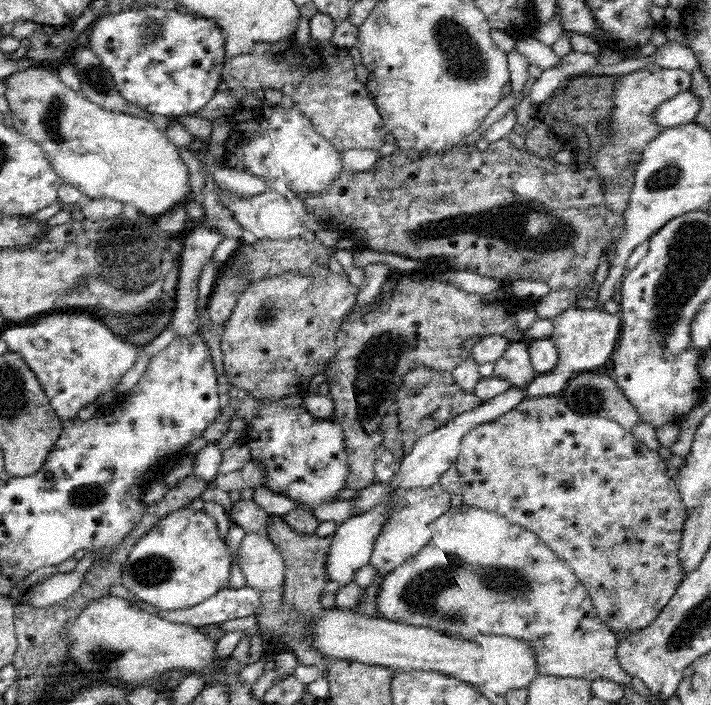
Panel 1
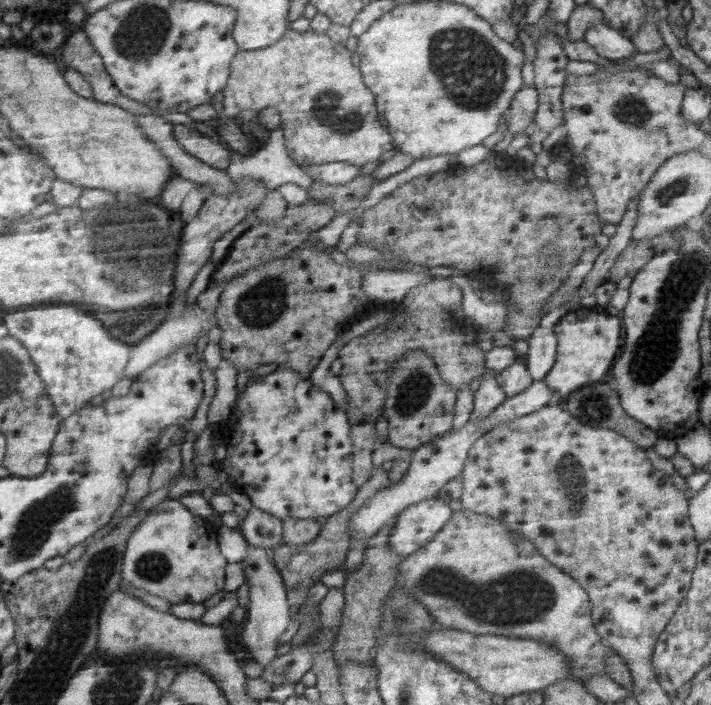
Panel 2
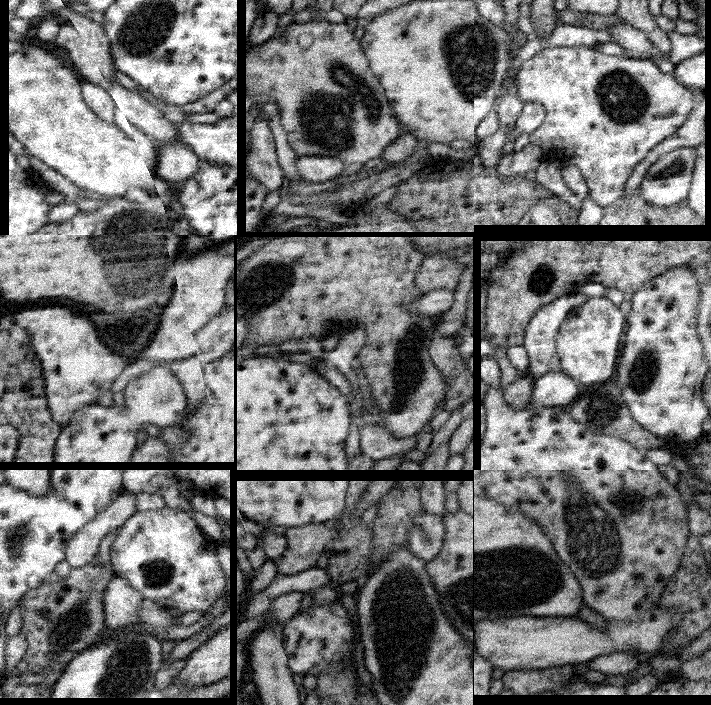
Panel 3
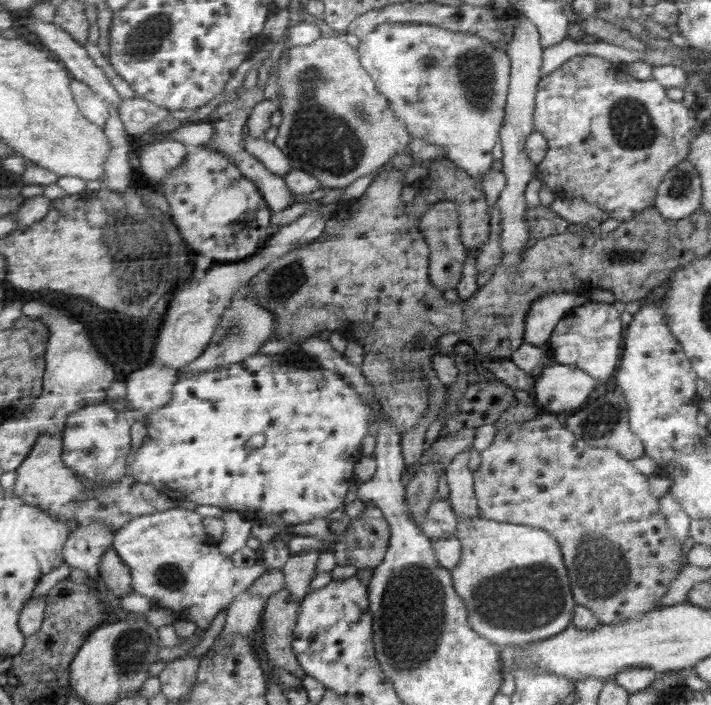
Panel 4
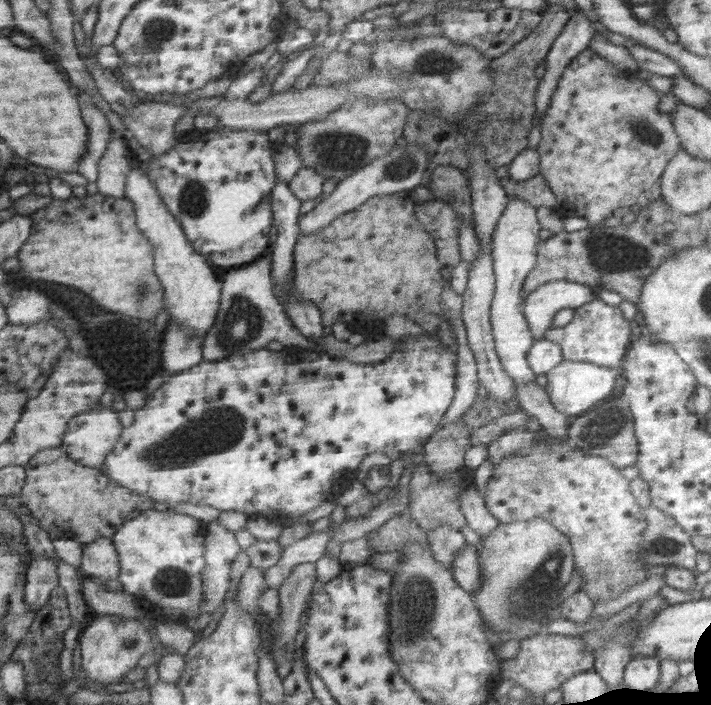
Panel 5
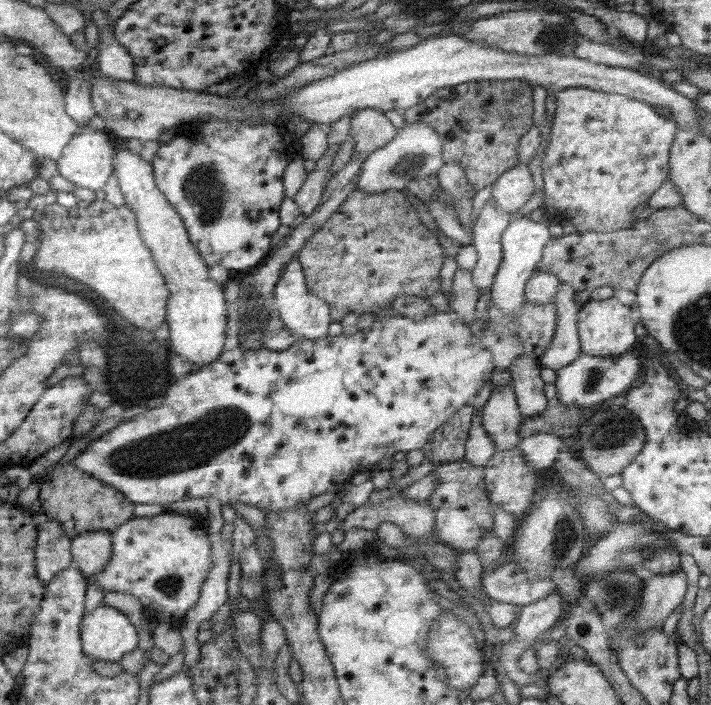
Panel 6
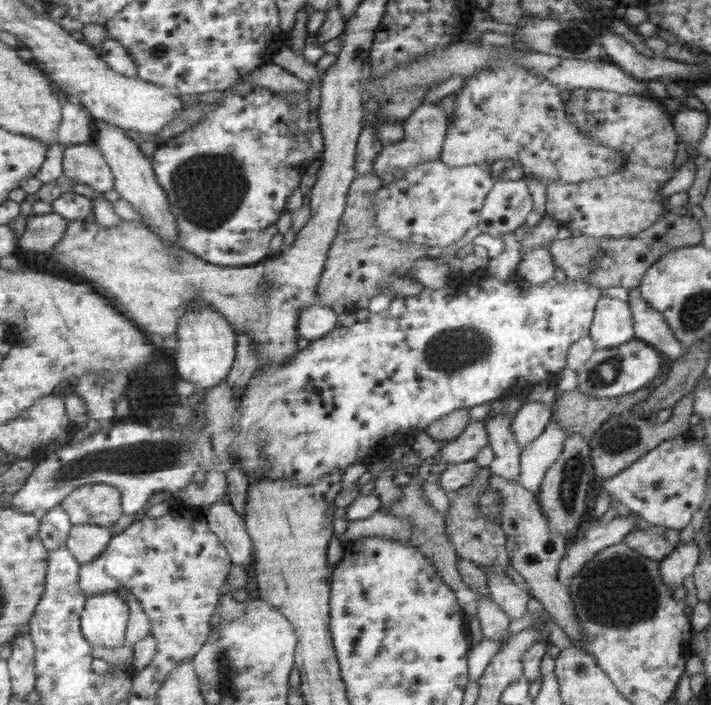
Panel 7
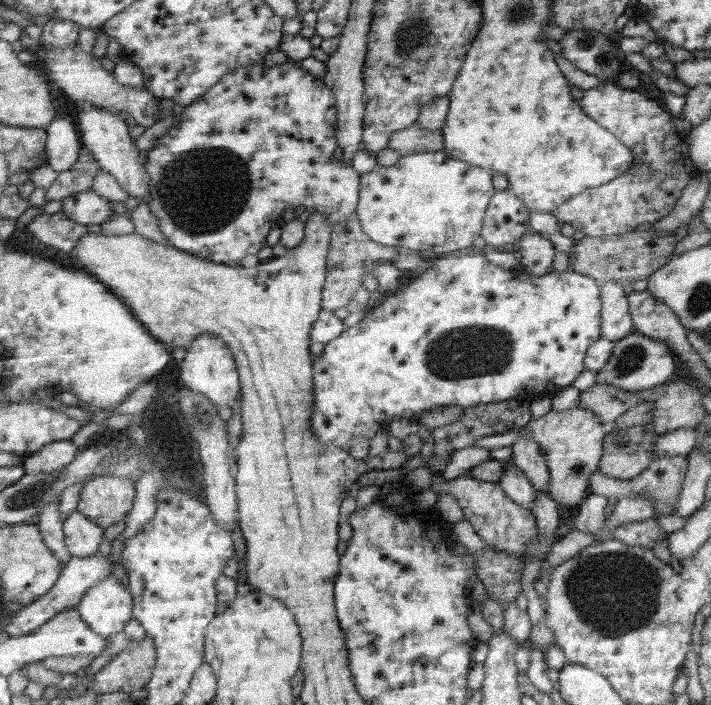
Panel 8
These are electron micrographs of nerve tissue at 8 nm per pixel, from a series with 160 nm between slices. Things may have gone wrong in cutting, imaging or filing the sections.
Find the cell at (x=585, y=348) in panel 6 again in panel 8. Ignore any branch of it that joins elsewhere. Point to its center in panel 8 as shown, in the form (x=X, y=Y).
(x=615, y=323)

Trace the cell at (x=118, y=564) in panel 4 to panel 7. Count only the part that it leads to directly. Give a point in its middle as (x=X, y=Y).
(x=87, y=543)

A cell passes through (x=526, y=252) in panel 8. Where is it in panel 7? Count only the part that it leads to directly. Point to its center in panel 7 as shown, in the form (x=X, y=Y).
(x=536, y=268)

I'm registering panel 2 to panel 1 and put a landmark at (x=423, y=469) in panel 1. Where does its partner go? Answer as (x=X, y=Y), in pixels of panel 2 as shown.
(x=425, y=475)

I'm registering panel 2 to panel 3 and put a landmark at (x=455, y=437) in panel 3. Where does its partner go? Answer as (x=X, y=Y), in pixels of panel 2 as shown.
(x=460, y=445)

